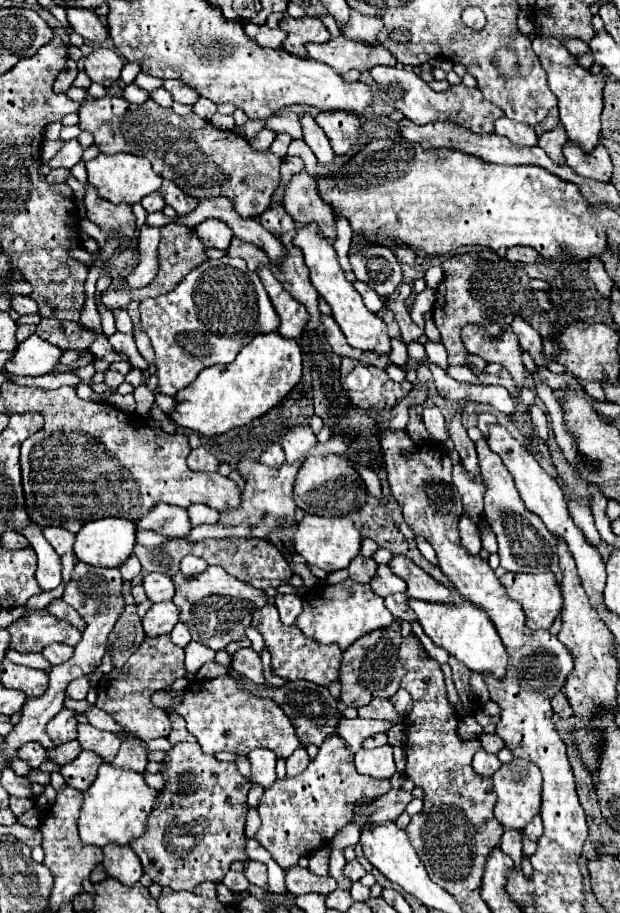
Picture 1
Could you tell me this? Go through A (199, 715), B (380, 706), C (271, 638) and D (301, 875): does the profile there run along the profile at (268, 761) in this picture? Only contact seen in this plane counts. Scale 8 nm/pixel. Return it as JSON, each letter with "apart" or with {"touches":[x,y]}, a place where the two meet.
{"A":{"touches":[264,748]},"B":"apart","C":"apart","D":"apart"}

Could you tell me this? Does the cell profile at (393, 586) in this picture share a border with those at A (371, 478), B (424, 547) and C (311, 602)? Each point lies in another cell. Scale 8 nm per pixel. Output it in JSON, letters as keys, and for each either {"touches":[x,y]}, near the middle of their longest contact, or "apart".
{"A":"apart","B":"apart","C":{"touches":[374,592]}}

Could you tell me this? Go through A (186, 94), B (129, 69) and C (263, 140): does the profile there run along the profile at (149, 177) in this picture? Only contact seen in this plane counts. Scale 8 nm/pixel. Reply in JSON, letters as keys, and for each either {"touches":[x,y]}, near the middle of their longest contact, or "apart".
{"A":"apart","B":"apart","C":"apart"}

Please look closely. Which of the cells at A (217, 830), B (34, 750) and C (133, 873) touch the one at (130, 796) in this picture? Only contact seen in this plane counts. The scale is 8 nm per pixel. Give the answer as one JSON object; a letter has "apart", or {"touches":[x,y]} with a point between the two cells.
{"A":{"touches":[147,819]},"B":"apart","C":{"touches":[116,843]}}

